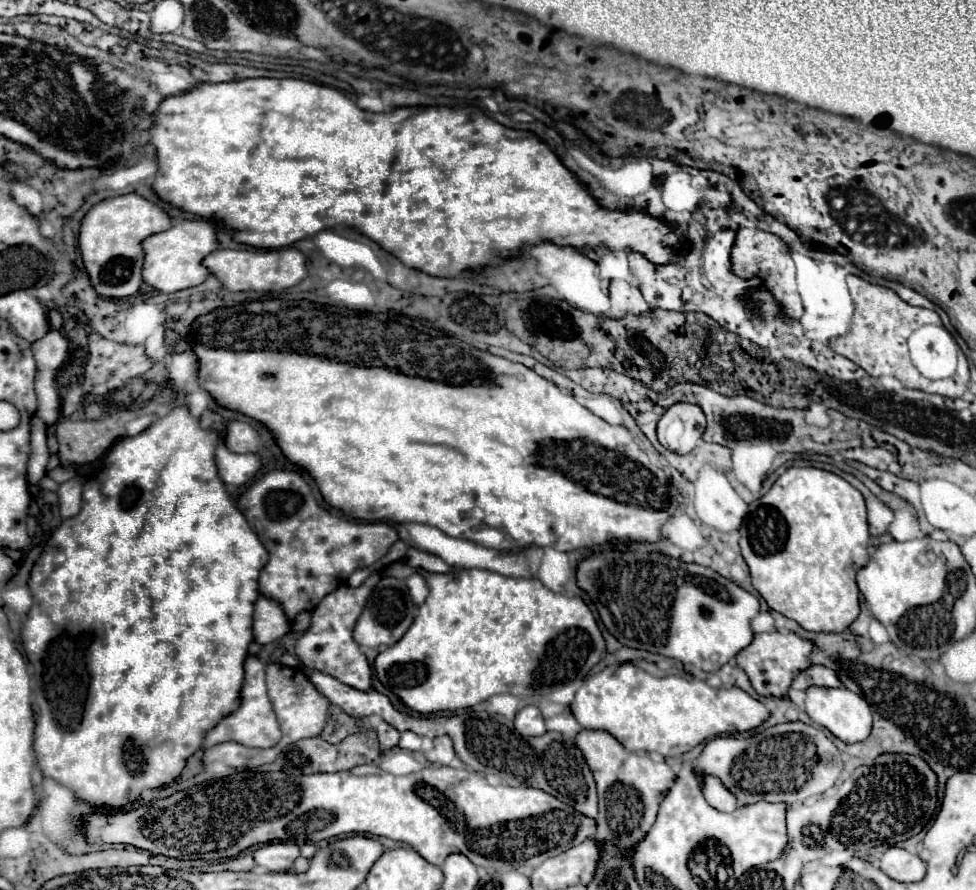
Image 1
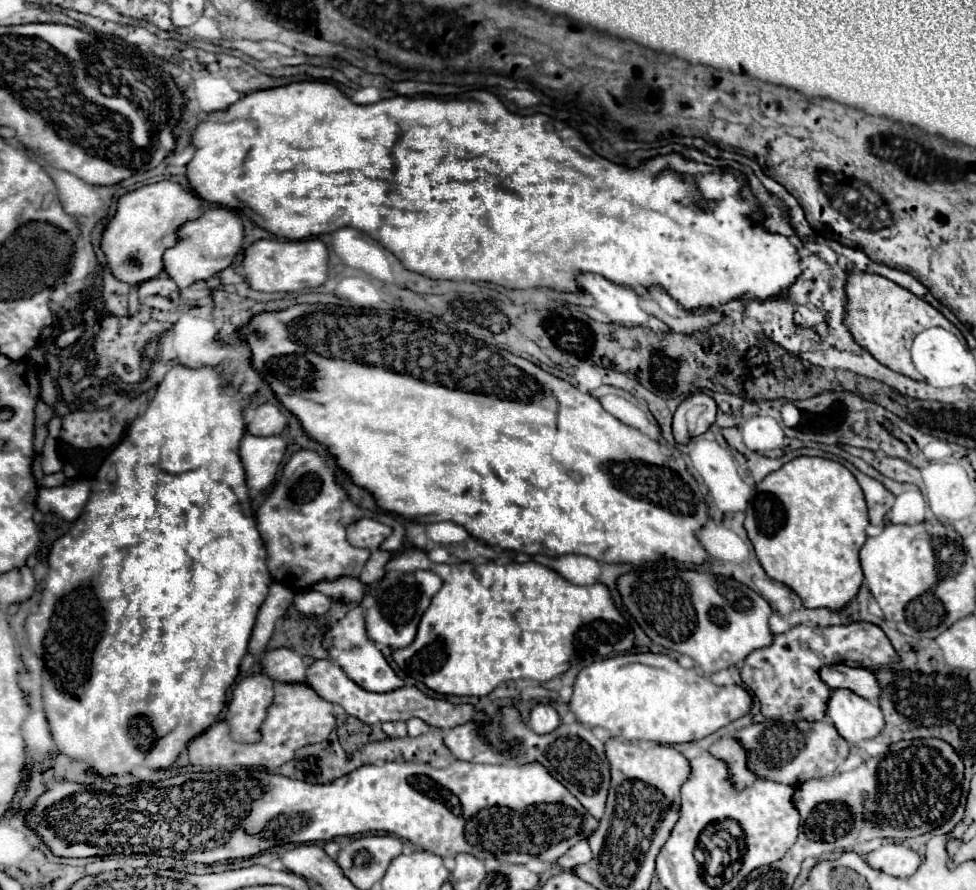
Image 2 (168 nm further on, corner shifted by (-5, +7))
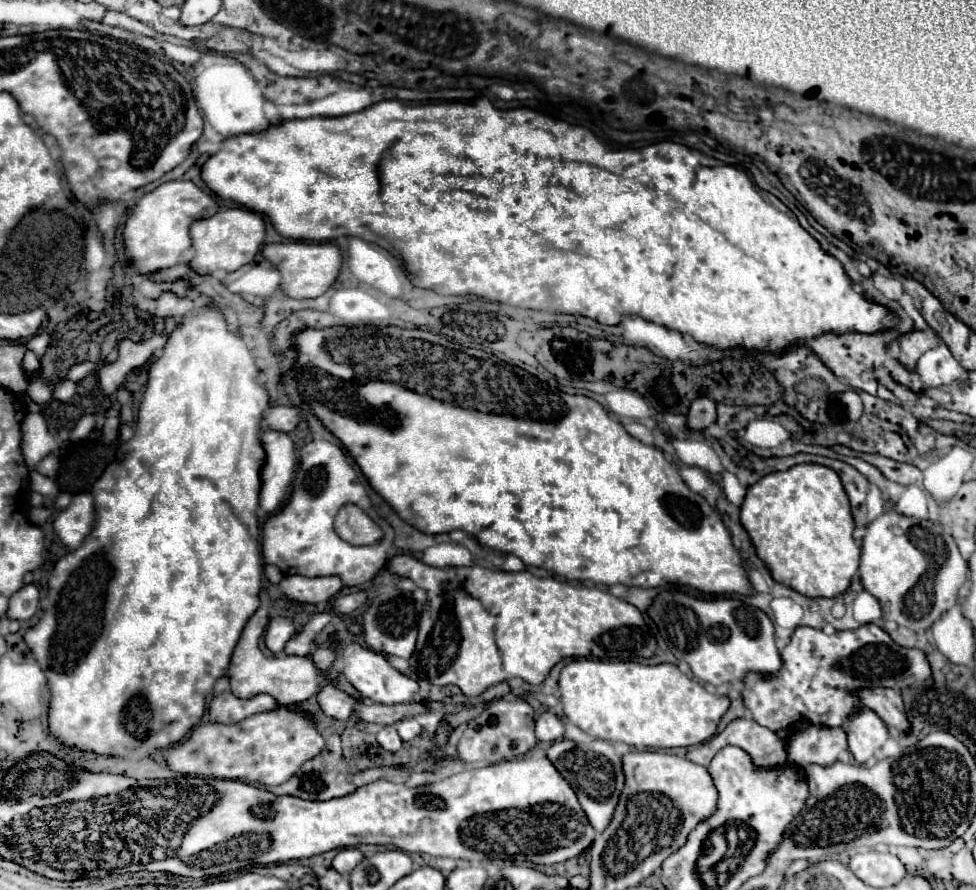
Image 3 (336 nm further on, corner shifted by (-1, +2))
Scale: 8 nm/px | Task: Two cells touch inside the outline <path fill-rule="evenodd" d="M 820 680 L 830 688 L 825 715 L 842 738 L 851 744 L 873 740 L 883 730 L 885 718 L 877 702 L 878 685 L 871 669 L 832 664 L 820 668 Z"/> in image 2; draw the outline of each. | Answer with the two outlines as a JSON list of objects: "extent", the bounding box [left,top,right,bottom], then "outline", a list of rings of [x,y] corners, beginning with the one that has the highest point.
[{"extent":[820,664,878,700],"outline":[[[832,664],[820,668],[820,680],[830,689],[846,688],[868,700],[877,700],[878,685],[871,669]]]},{"extent":[825,688,885,744],"outline":[[[846,688],[830,690],[825,715],[838,734],[851,744],[873,740],[885,723],[877,700],[862,698]]]}]

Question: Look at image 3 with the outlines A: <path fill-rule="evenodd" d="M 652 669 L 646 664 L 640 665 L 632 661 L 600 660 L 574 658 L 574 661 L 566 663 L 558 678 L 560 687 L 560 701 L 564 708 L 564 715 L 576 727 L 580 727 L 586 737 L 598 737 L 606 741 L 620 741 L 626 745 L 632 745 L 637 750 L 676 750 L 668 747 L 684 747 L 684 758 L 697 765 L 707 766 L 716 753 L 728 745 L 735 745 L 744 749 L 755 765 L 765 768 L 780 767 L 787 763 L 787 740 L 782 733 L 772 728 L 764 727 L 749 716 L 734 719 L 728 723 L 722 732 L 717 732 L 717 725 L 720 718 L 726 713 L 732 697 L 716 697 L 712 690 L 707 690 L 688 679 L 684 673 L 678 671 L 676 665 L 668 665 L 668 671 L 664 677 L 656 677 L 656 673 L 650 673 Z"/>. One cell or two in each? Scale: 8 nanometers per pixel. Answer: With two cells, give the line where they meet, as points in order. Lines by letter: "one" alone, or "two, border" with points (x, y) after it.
A: two, border (717, 733), (704, 742), (685, 749)

